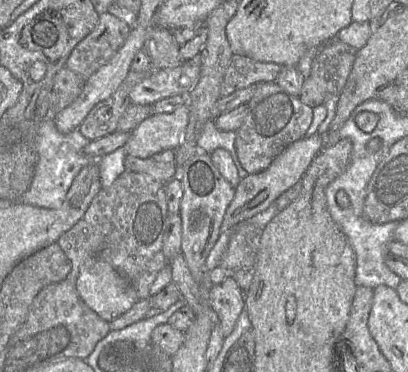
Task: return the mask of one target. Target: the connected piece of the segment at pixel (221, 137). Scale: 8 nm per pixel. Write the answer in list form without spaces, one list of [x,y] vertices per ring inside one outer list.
[[[214,120],[207,121],[197,139],[199,151],[211,154],[217,148],[223,148],[230,152],[232,159],[237,167],[239,177],[246,178],[249,173],[241,165],[235,147],[235,131],[222,131],[217,129]]]

